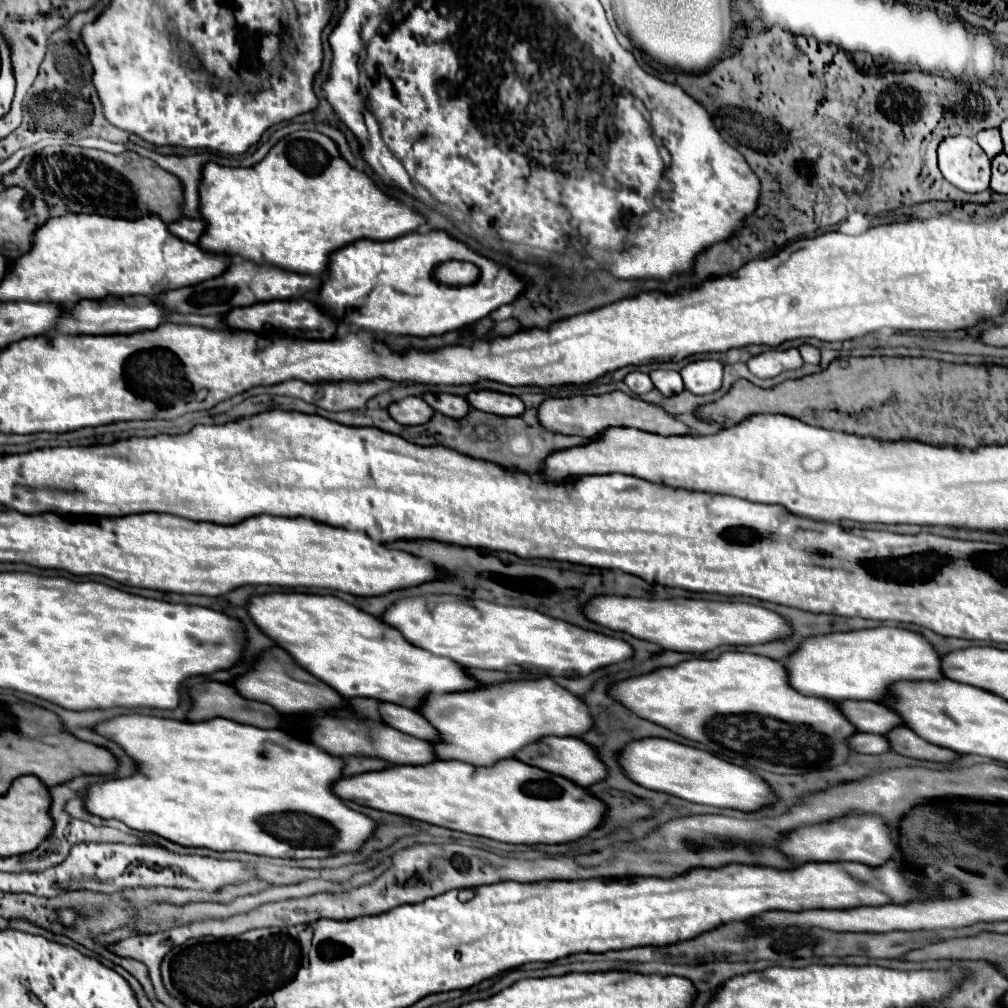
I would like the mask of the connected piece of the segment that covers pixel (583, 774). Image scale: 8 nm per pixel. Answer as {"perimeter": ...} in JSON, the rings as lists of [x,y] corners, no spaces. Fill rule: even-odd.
{"perimeter":[[[545,736],[545,740],[537,740],[537,742],[529,744],[529,748],[521,748],[521,752],[517,752],[515,758],[525,764],[533,764],[535,768],[541,768],[545,772],[553,772],[555,776],[565,776],[567,780],[573,780],[573,784],[577,784],[581,788],[587,788],[587,786],[603,780],[607,774],[601,760],[597,760],[597,754],[593,752],[593,748],[589,748],[589,744],[585,744],[583,740],[577,740],[577,738]]]}

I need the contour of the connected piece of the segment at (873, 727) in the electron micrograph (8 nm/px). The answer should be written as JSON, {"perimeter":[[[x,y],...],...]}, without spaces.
{"perimeter":[[[841,700],[835,702],[837,708],[849,718],[857,732],[873,732],[885,734],[895,726],[901,726],[901,718],[881,704],[873,704],[873,700]]]}

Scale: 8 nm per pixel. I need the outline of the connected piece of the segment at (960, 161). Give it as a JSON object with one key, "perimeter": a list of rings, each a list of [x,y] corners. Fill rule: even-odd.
{"perimeter":[[[945,138],[939,144],[939,170],[947,182],[963,192],[983,192],[989,188],[991,164],[973,138]]]}

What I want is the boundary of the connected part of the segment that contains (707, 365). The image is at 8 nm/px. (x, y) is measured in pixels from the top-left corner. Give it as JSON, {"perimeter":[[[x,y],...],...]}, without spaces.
{"perimeter":[[[695,360],[681,370],[685,388],[693,394],[711,394],[721,388],[723,364],[717,360]]]}

